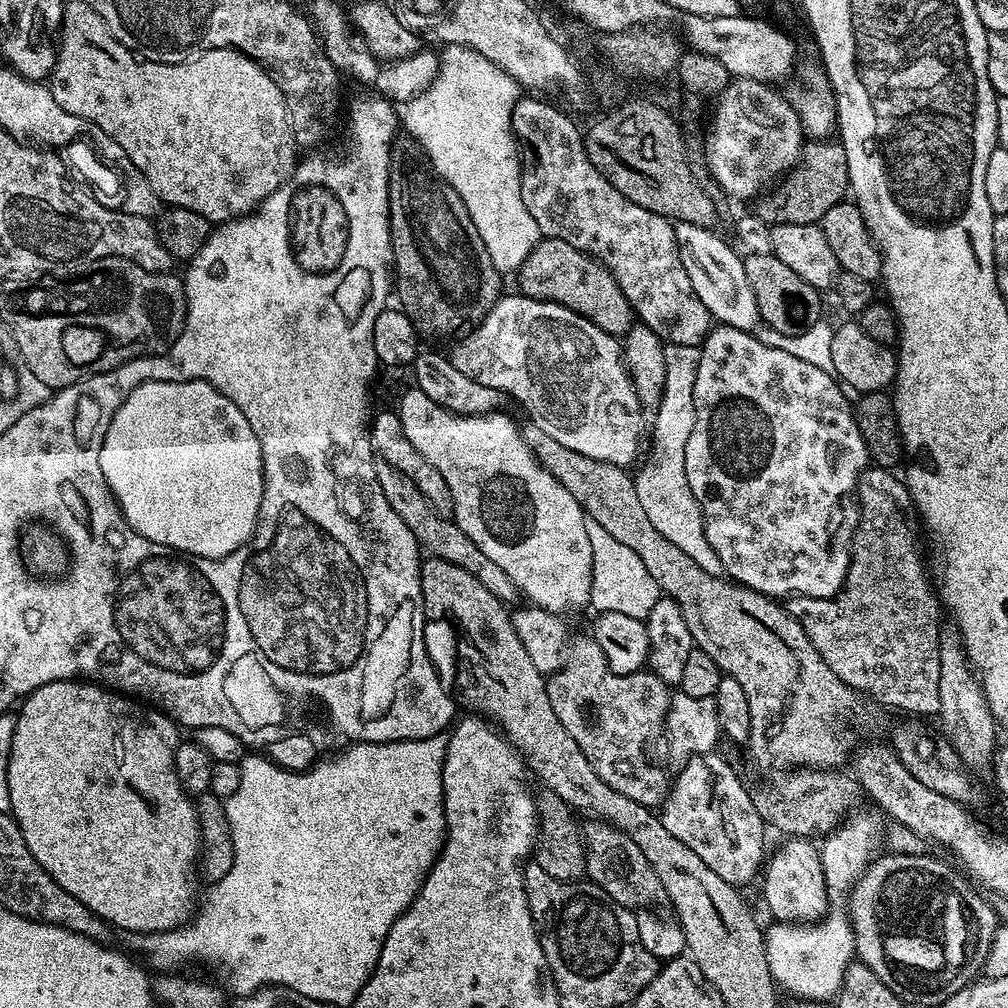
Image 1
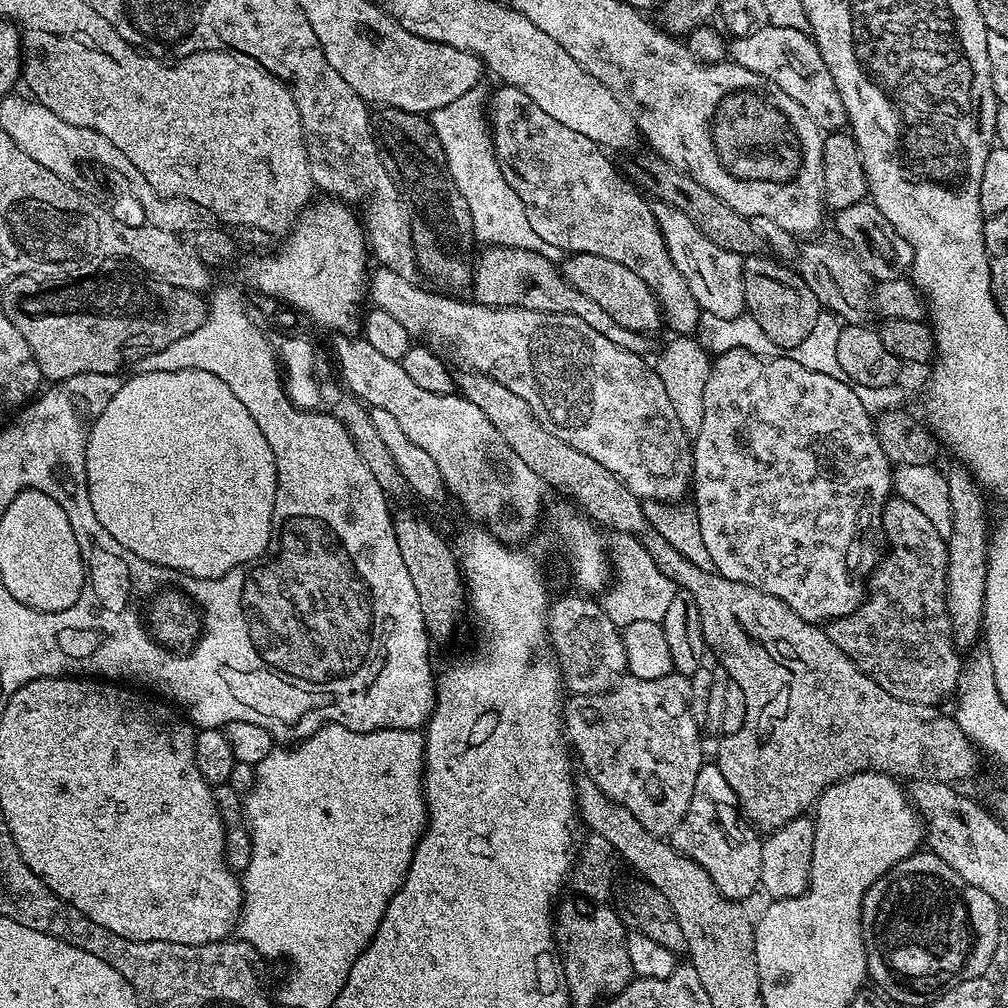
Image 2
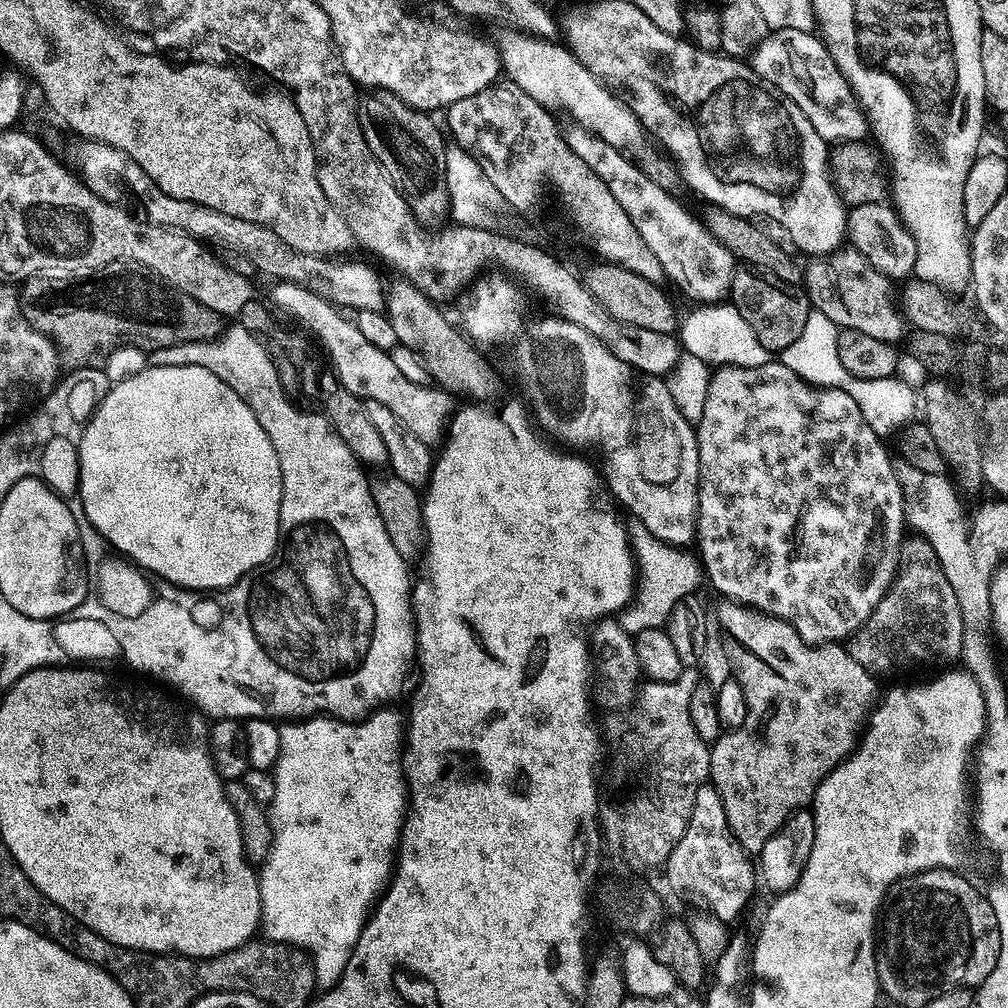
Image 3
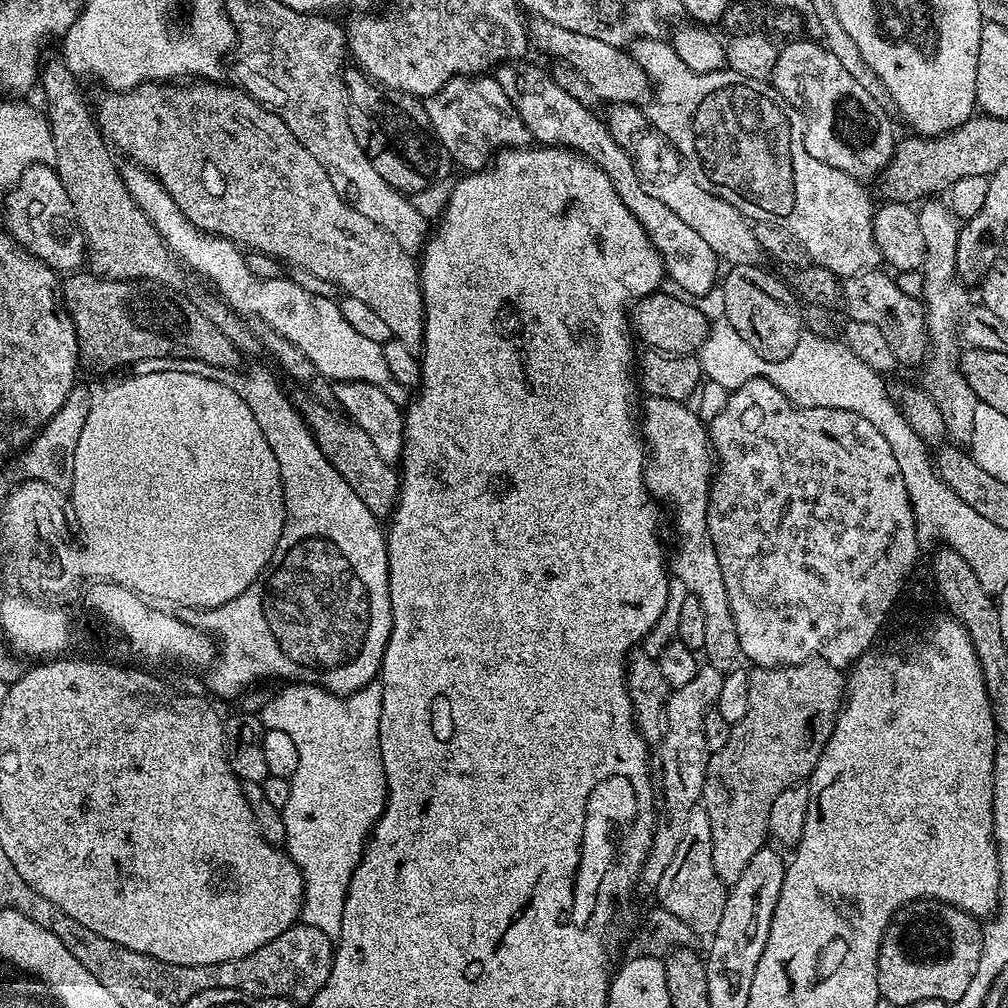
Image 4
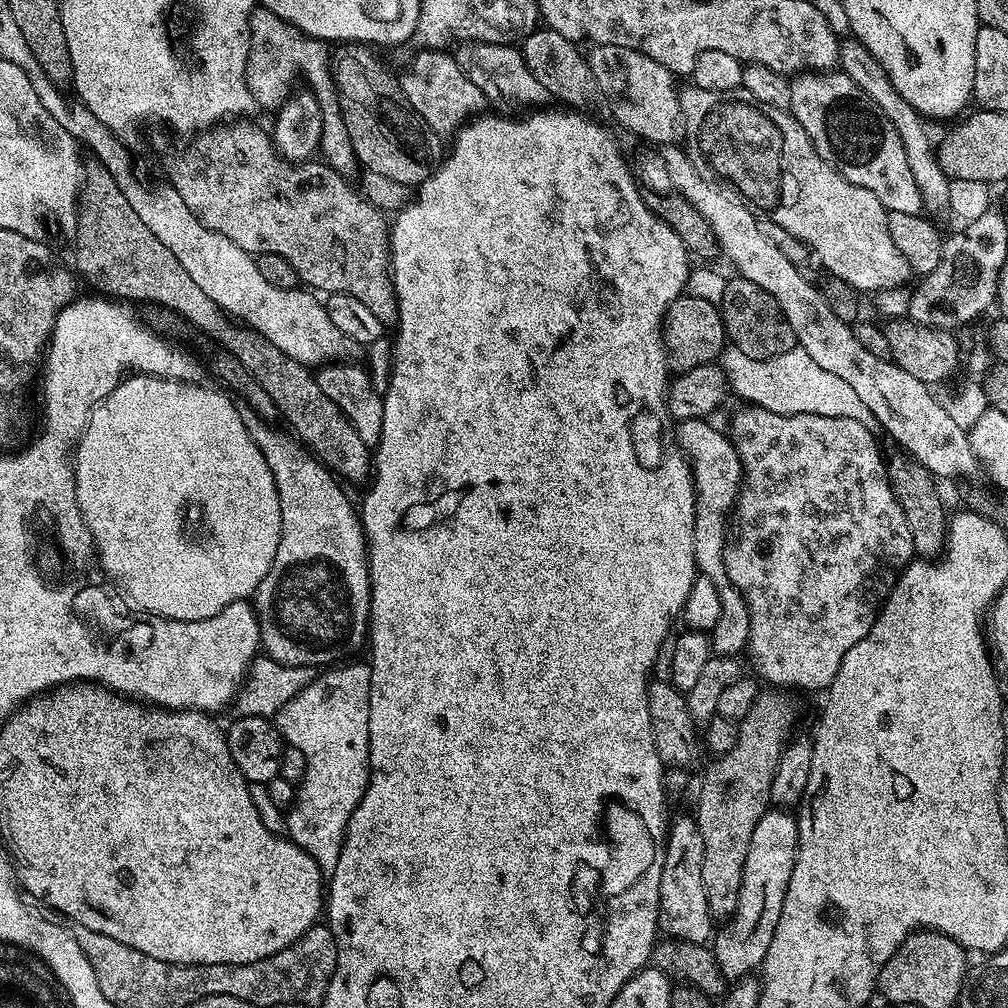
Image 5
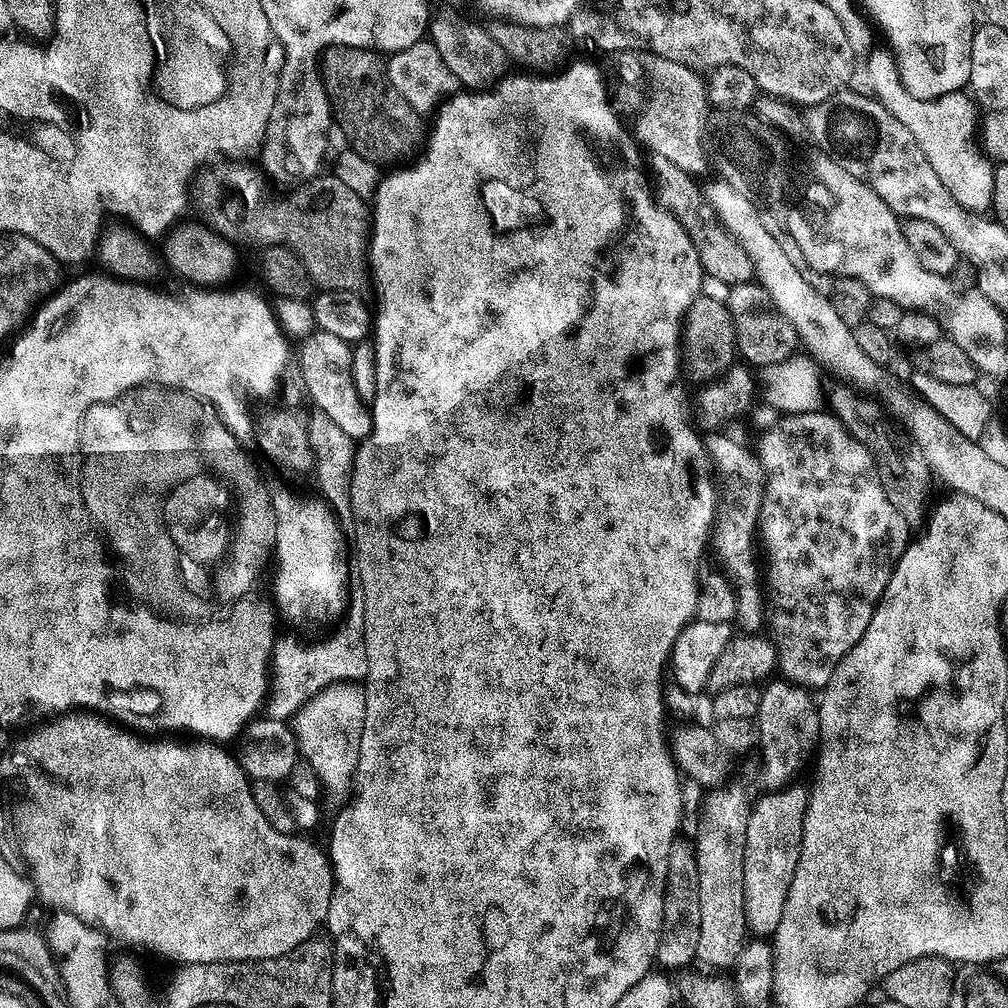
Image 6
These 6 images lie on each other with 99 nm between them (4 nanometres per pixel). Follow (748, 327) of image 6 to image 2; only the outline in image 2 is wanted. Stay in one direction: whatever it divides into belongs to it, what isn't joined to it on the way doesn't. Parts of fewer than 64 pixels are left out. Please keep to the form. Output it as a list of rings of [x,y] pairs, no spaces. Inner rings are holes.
[[[764,254],[743,257],[744,307],[770,343],[777,344],[780,347],[777,349],[791,350],[814,330],[814,322],[818,322],[822,309],[818,298],[814,298],[814,290],[806,286],[799,272],[791,267],[783,268],[779,259],[772,259],[767,260]]]

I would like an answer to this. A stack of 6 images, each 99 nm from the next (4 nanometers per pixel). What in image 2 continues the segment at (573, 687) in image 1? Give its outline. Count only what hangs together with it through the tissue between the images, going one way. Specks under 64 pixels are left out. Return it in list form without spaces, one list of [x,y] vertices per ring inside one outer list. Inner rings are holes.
[[[679,674],[654,678],[653,680],[624,678],[615,685],[614,690],[609,690],[603,694],[581,695],[576,698],[573,704],[571,701],[566,708],[566,735],[579,763],[581,760],[585,770],[588,771],[585,772],[587,779],[593,780],[598,786],[598,790],[602,790],[602,794],[606,794],[613,802],[621,804],[626,810],[630,810],[630,814],[634,814],[634,818],[638,818],[638,822],[642,822],[642,826],[647,832],[652,832],[661,838],[671,837],[671,832],[675,833],[684,823],[690,806],[690,798],[694,798],[694,782],[698,782],[698,774],[706,763],[704,748],[700,745],[700,728],[701,725],[694,718],[694,714],[690,714],[690,679]]]

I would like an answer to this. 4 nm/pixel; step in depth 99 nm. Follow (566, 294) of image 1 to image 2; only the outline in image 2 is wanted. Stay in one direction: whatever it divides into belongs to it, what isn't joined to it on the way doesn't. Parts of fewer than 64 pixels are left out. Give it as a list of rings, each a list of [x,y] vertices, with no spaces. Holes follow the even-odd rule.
[[[573,253],[563,266],[565,279],[578,291],[599,304],[614,320],[628,330],[650,334],[662,324],[662,309],[656,296],[646,286],[646,282],[638,277],[634,271],[627,269],[614,259],[603,258],[602,255]]]

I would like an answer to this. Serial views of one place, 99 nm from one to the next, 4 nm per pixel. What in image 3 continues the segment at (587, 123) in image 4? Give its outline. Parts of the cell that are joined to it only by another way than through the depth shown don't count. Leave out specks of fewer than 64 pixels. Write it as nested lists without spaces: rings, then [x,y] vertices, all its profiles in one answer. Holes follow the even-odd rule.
[[[568,122],[562,128],[566,146],[606,182],[610,194],[614,194],[618,206],[626,210],[630,222],[634,222],[634,230],[642,234],[642,242],[650,246],[654,258],[662,266],[665,277],[673,280],[690,299],[701,305],[723,301],[732,290],[732,274],[738,264],[731,252],[714,238],[703,219],[695,220],[678,201],[674,200],[671,191],[664,190],[651,181],[640,165],[620,152],[609,142],[595,136],[590,130],[575,122]]]

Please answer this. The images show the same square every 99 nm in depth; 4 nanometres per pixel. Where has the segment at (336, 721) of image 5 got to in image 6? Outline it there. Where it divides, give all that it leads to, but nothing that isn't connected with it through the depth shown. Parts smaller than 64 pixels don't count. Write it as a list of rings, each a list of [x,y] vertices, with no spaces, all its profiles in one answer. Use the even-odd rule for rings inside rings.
[[[356,682],[347,684],[336,684],[326,691],[319,692],[293,716],[290,727],[296,736],[296,746],[299,755],[316,771],[321,785],[332,792],[349,791],[352,783],[352,774],[358,762],[358,738],[364,725],[364,694],[361,685]]]

